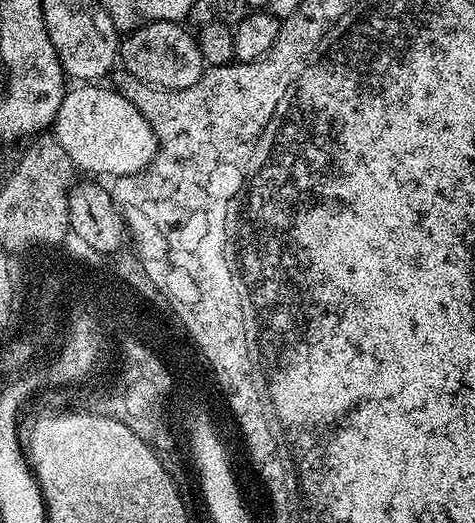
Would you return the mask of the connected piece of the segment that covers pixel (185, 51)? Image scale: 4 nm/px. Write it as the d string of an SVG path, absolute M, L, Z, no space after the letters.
M151 22L131 31L120 43L118 58L127 73L159 90L190 88L206 69L197 35L180 22Z

